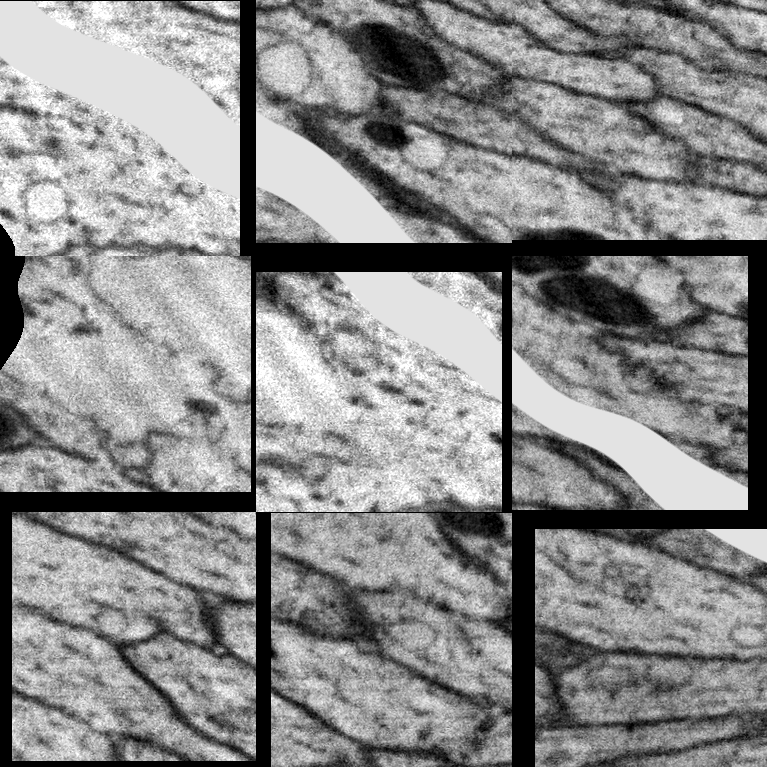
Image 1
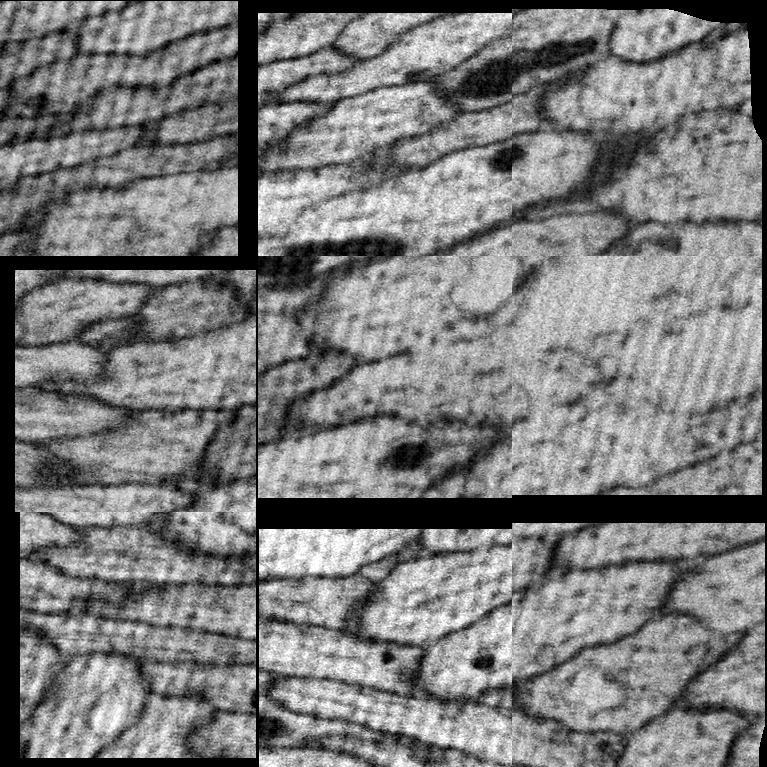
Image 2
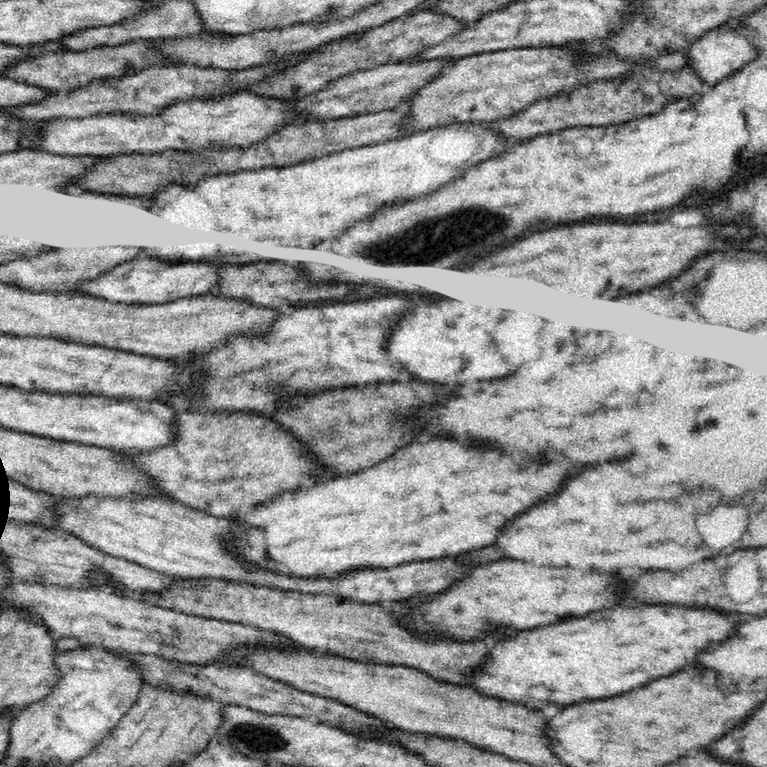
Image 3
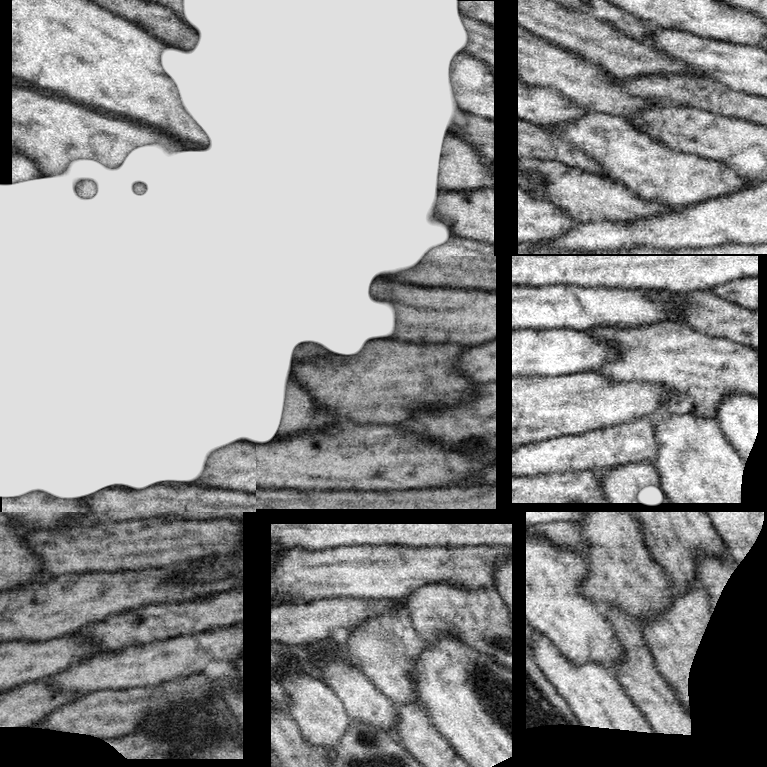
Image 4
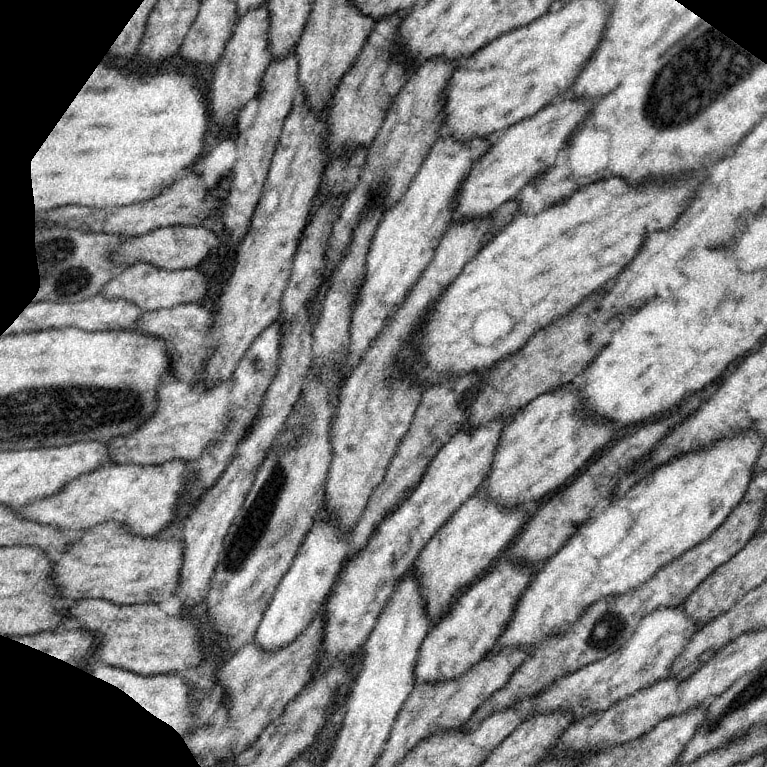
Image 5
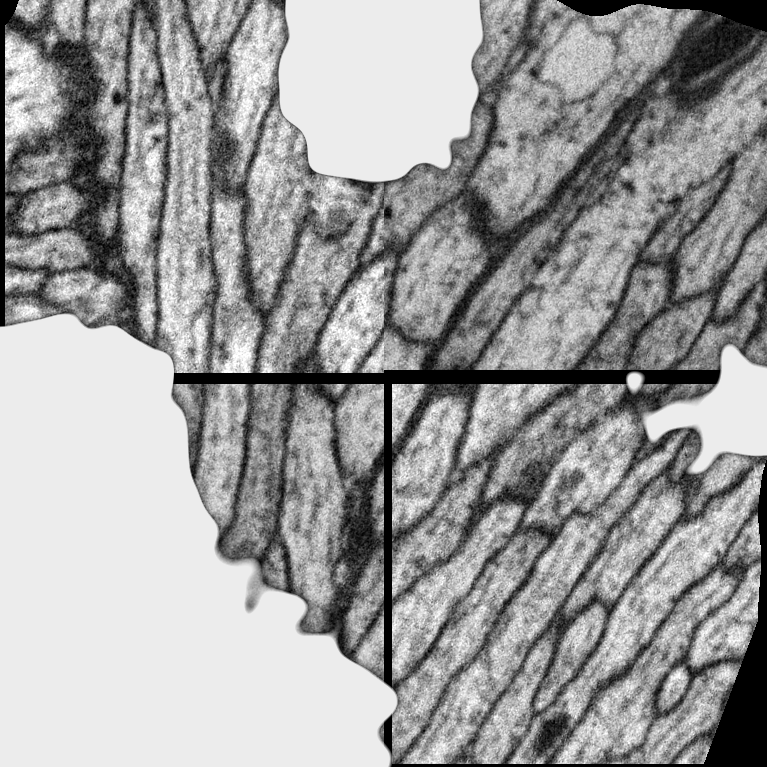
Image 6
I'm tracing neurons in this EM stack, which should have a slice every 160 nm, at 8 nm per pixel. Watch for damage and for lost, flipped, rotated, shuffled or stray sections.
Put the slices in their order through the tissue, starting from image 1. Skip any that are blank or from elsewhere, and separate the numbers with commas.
1, 2, 3, 4, 5, 6

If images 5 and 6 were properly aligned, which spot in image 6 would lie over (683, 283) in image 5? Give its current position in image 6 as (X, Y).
(500, 130)

